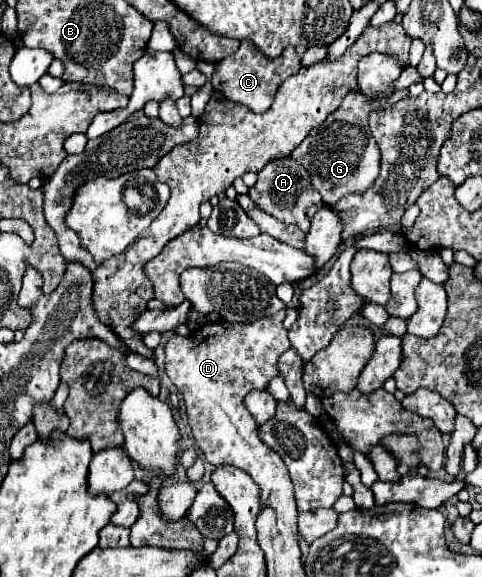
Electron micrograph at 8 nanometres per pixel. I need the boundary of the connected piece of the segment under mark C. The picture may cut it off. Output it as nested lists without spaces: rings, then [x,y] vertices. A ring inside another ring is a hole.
[[[244,39],[244,41],[240,41],[240,47],[238,47],[236,53],[232,53],[230,57],[214,63],[214,67],[216,69],[214,69],[214,75],[212,75],[210,83],[214,85],[216,91],[220,91],[232,103],[244,105],[254,113],[264,113],[272,105],[276,89],[288,77],[292,77],[300,71],[300,57],[296,55],[294,47],[286,47],[280,57],[268,59],[252,45],[252,41]]]

